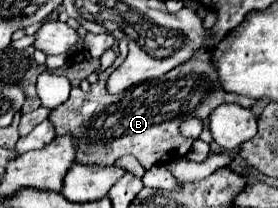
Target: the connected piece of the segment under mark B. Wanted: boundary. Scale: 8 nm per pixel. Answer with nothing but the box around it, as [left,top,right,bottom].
[49,39,255,169]

